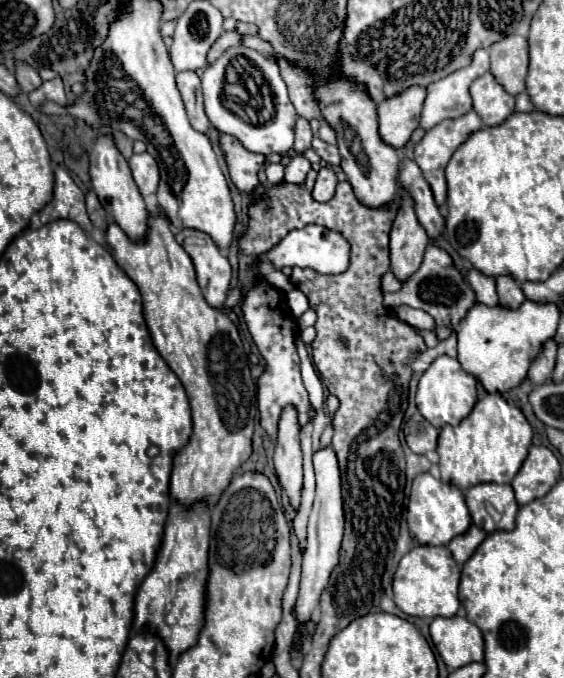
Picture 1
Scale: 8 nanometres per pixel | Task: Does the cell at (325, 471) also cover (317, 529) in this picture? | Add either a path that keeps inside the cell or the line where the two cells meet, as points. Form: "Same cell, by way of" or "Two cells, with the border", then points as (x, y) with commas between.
Same cell, by way of (324, 502)

